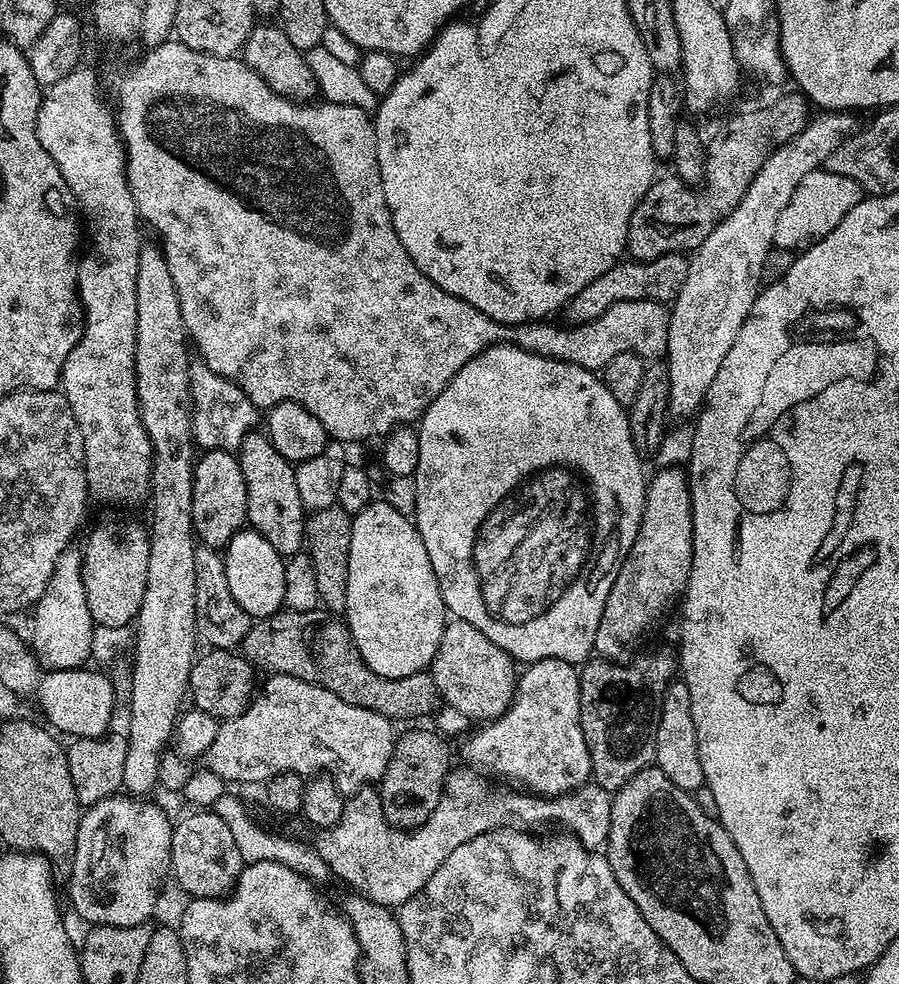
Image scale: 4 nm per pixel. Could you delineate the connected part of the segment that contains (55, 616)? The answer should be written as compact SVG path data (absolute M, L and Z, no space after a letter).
M69 546L58 558L54 574L42 594L42 598L31 609L32 636L30 647L45 669L78 668L92 654L92 615L86 606L86 586L80 573L79 547Z

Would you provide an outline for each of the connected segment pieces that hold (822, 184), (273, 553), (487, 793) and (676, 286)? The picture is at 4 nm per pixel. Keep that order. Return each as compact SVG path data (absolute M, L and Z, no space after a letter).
M827 167L816 168L802 182L798 182L798 190L794 190L794 195L790 202L786 202L786 207L782 210L782 215L778 217L778 226L774 226L773 245L777 248L785 248L787 252L799 254L804 249L822 242L854 206L858 206L860 200L865 199L864 188L854 178L846 178L846 174L834 174L828 171Z
M241 530L238 534L234 534L234 538L230 538L228 545L222 549L222 555L226 566L226 586L230 586L230 594L234 594L234 602L238 602L238 606L242 606L242 610L246 610L248 616L256 620L265 620L267 616L272 616L284 608L286 560L278 554L278 550L274 550L274 546L270 546L270 542L266 542L266 538L262 538L262 534Z
M460 766L460 769L449 771L447 780L444 781L444 794L441 796L436 809L430 814L430 818L420 827L401 830L388 826L380 804L380 795L375 789L367 789L365 792L355 793L347 799L342 818L334 828L321 829L319 836L312 842L316 853L326 862L329 871L346 883L350 884L353 891L367 897L376 904L381 904L393 910L399 909L405 904L446 862L446 858L462 846L462 842L470 842L478 838L478 834L491 832L494 828L511 826L521 830L540 830L543 824L557 824L557 829L571 834L579 840L584 848L600 850L608 843L610 834L610 806L612 796L602 786L594 782L585 782L573 792L566 792L563 796L538 796L525 794L520 790L504 788L488 788L489 781L479 771L468 766Z
M671 252L662 258L653 260L621 259L620 263L615 264L610 270L606 270L606 274L594 278L594 282L590 282L590 286L586 286L586 290L578 290L578 294L574 294L574 298L570 298L570 302L562 309L562 316L565 316L563 319L568 324L590 322L594 318L606 314L606 310L610 310L610 306L614 306L618 302L653 300L665 306L671 305L672 301L676 299L676 295L682 290L682 282L686 282L688 261L689 257L679 252Z

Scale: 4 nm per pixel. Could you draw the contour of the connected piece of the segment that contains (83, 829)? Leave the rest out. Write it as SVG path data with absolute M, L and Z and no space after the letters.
M115 794L106 797L102 802L85 807L83 809L80 825L78 826L78 838L76 839L76 849L70 861L72 867L72 877L68 880L68 896L72 899L72 908L85 920L85 925L95 926L98 924L109 924L110 926L138 926L149 923L153 918L152 911L156 908L156 903L160 900L160 887L170 876L172 867L172 829L173 821L168 821L168 816L156 804L151 804L151 799L141 798L131 794Z

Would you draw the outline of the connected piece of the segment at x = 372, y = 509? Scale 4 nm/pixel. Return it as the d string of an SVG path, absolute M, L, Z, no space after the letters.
M383 498L373 499L361 512L352 516L350 566L343 615L358 646L358 654L362 654L366 666L370 666L374 674L382 674L382 678L406 678L406 674L425 671L438 650L438 642L442 642L446 609L438 590L434 566L430 566L430 554L426 554L426 546L422 543L422 534L418 534L409 517L388 505Z

